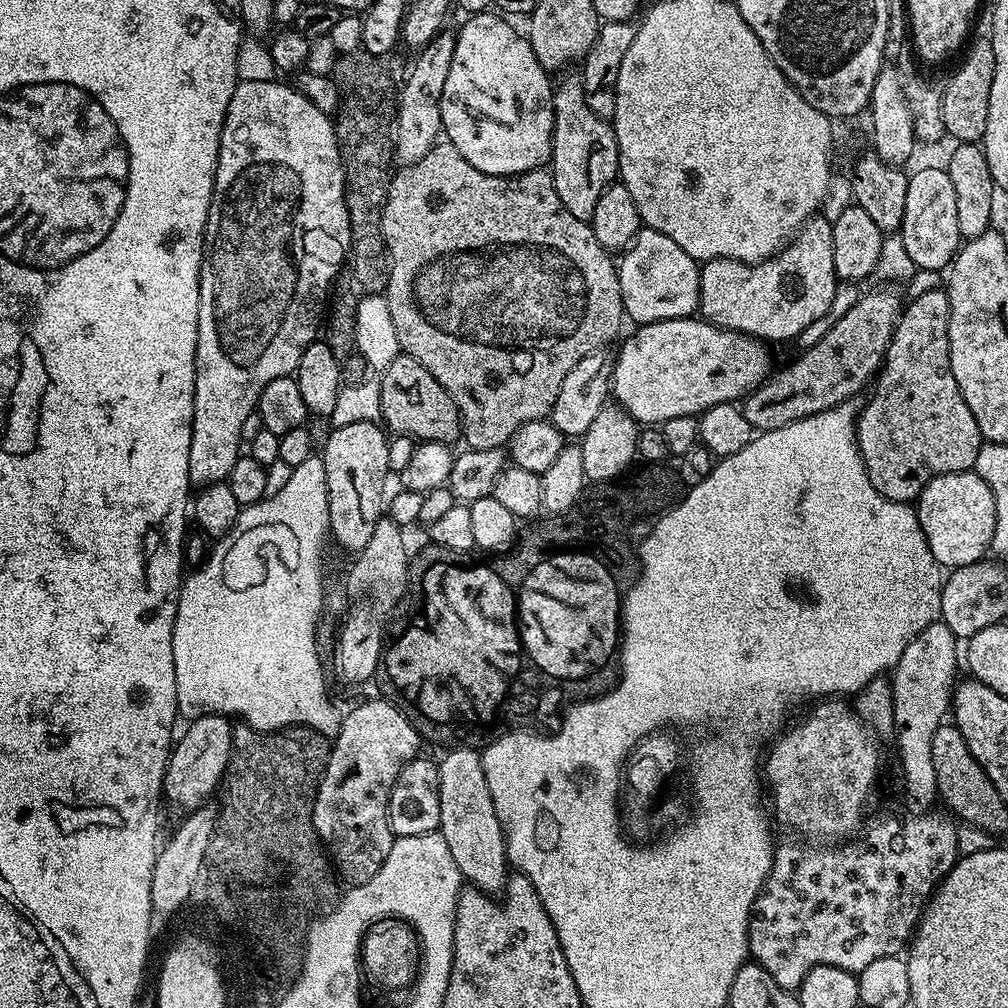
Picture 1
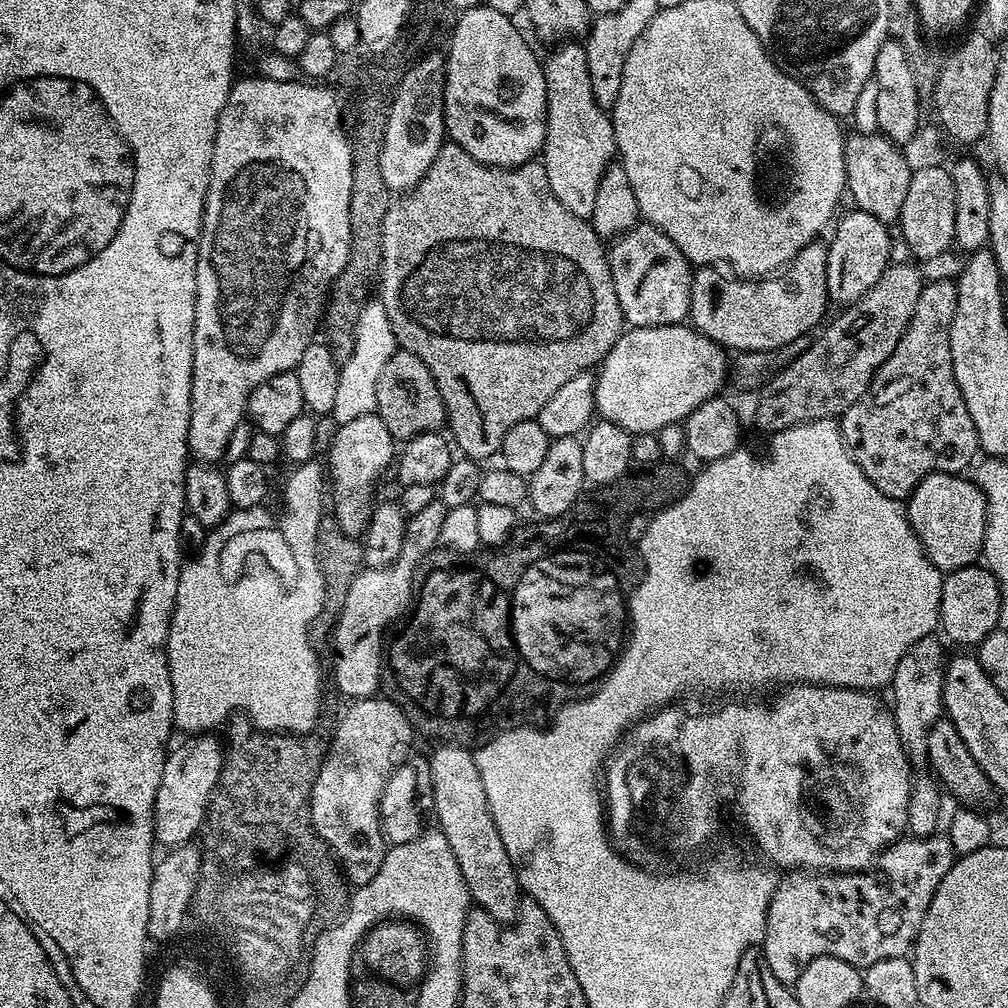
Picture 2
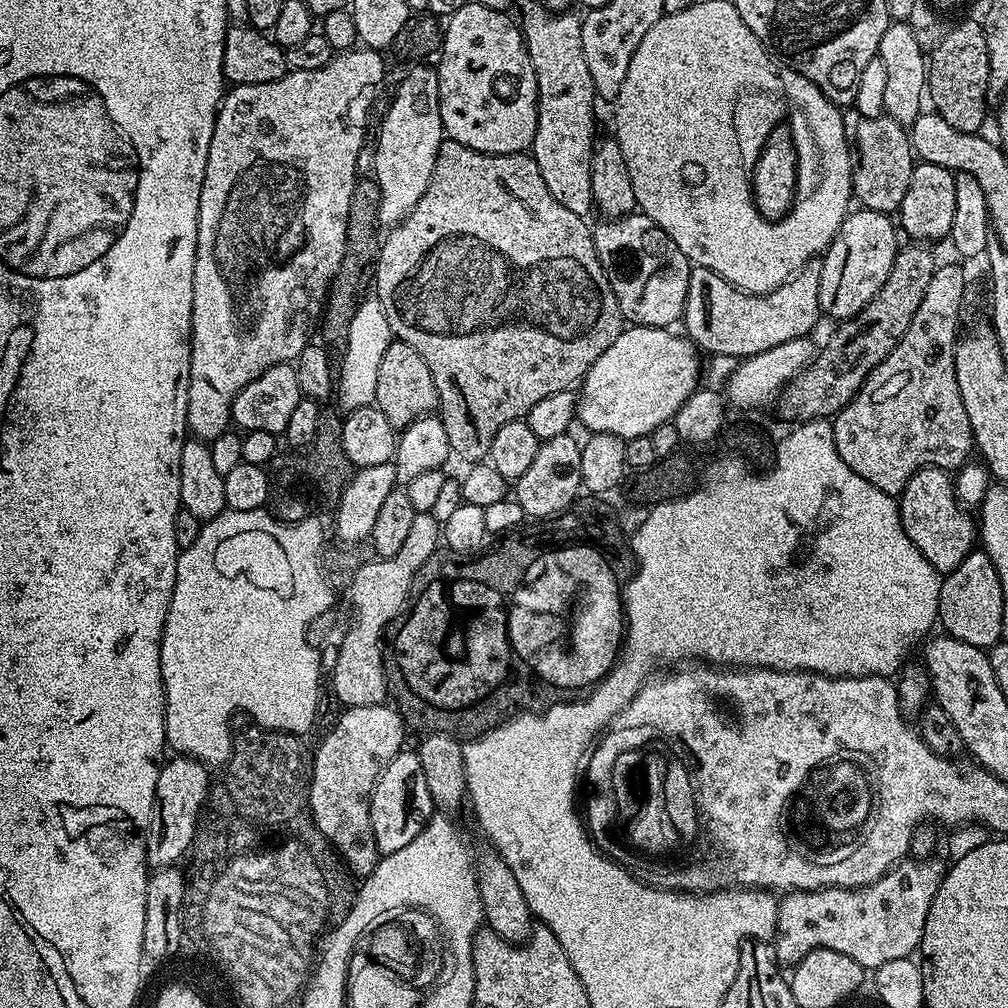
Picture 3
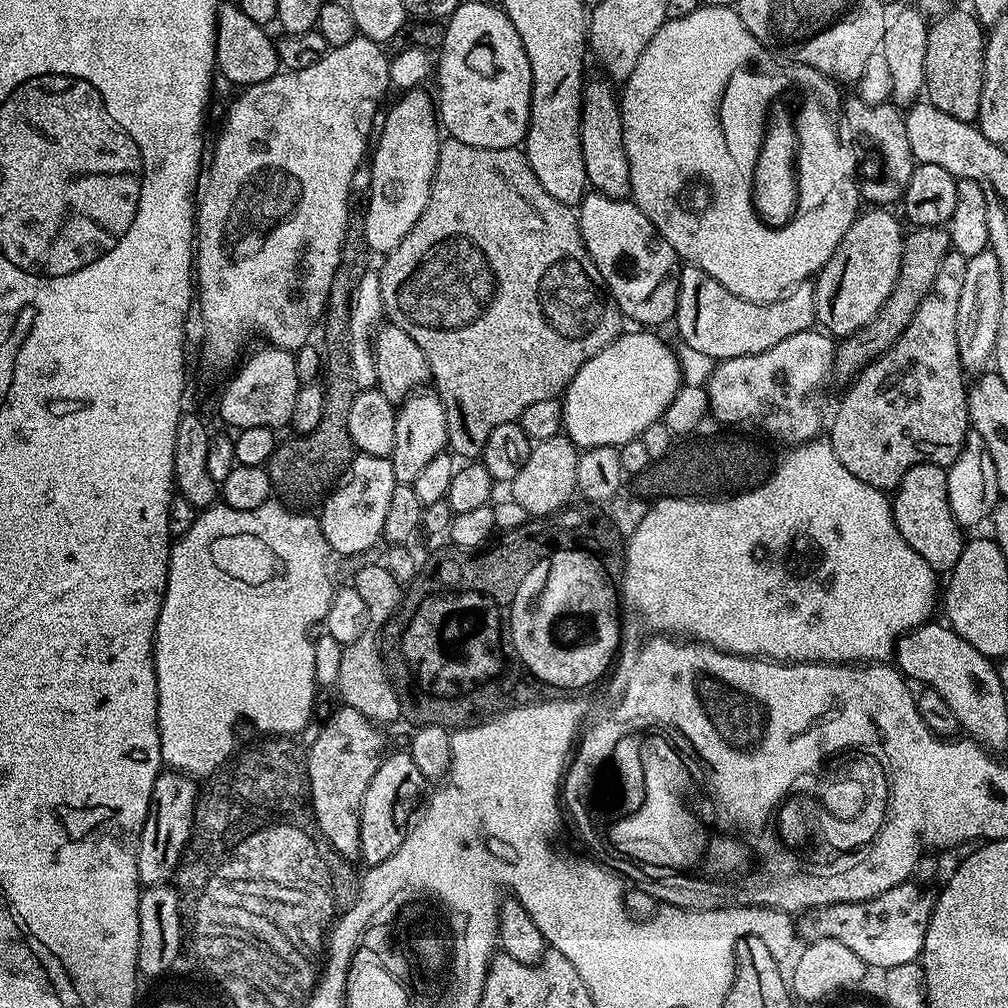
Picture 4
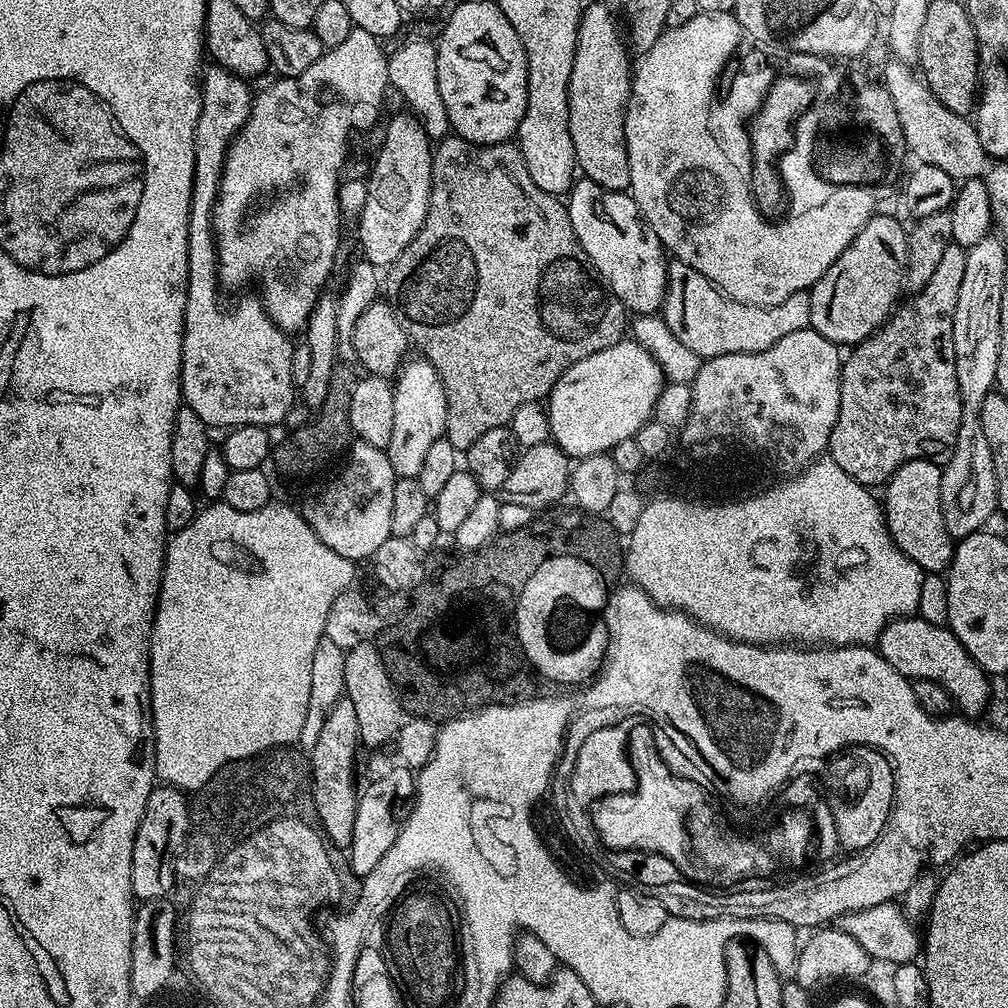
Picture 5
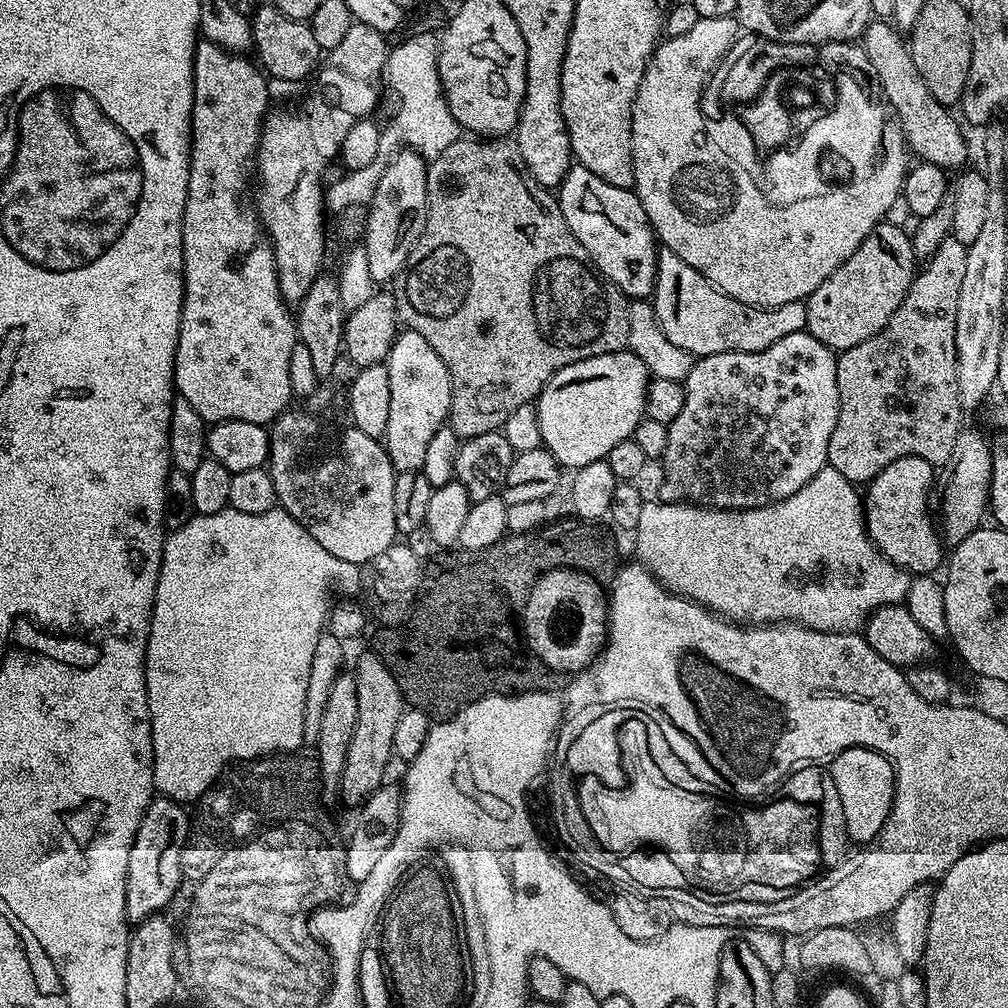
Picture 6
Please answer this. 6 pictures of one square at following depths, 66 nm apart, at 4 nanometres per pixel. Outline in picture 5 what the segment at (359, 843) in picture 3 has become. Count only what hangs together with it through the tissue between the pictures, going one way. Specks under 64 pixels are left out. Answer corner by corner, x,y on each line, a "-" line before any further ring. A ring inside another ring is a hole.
343,698
337,702
326,716
318,744
310,753
312,770
312,797
316,803
316,813
327,836
327,843
347,850
352,846
354,834
354,814
358,799
356,788
356,751
362,745
358,734
358,714
354,714
354,702

